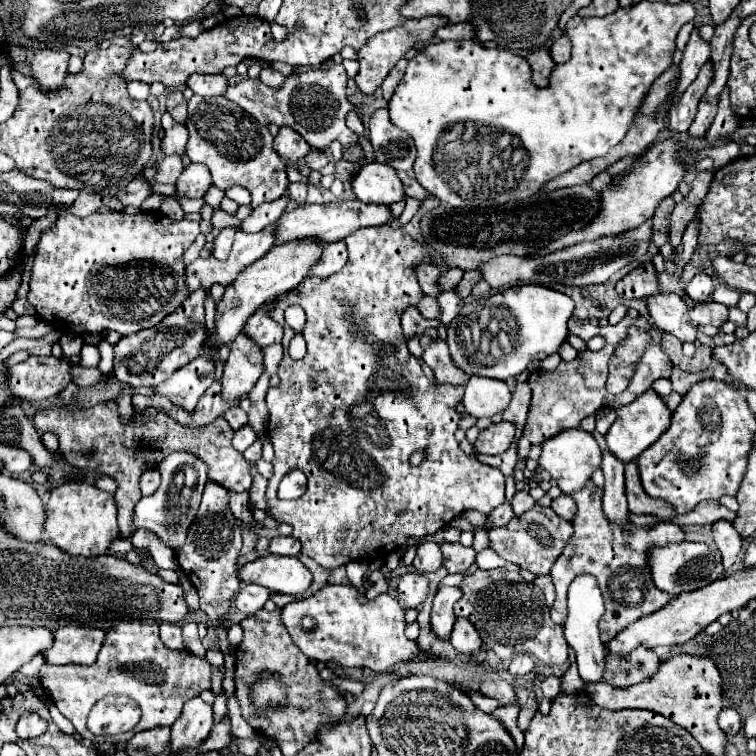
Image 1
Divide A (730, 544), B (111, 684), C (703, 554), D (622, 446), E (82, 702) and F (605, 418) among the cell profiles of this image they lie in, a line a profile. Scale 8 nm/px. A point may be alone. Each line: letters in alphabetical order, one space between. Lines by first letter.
A
B E
C
D
F

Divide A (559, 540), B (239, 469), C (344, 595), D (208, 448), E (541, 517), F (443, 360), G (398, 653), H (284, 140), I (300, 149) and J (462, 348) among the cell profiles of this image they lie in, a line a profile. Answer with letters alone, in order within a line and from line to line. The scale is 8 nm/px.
A E
B D
C G
F
H I
J

